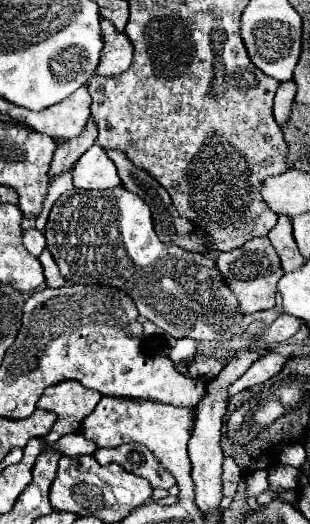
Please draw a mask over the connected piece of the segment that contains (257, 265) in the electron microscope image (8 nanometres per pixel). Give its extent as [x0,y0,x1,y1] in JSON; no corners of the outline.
[216,237,284,315]

